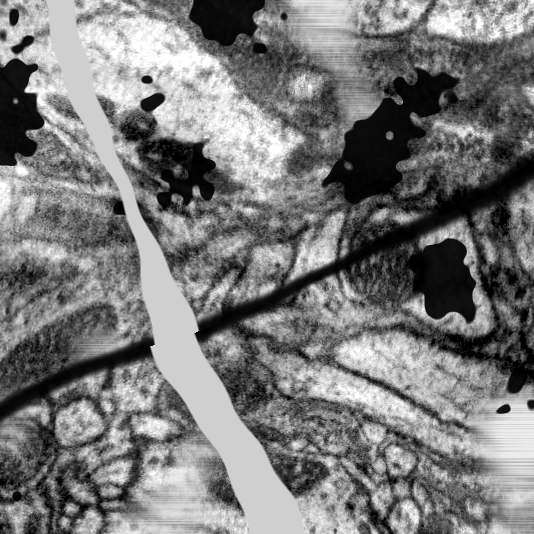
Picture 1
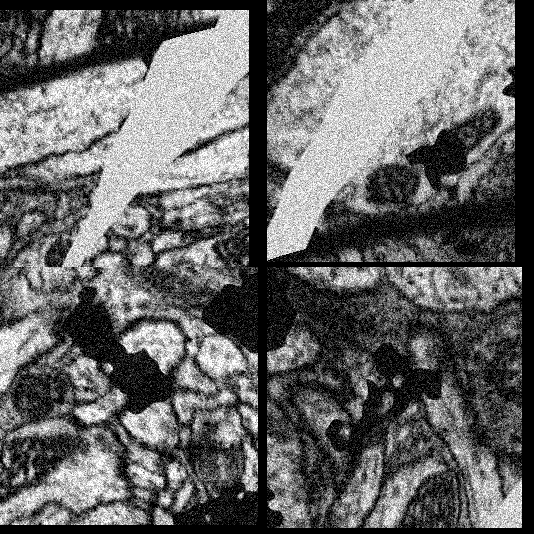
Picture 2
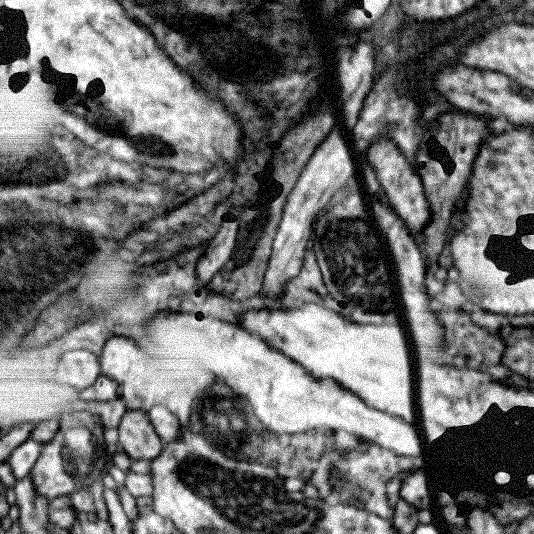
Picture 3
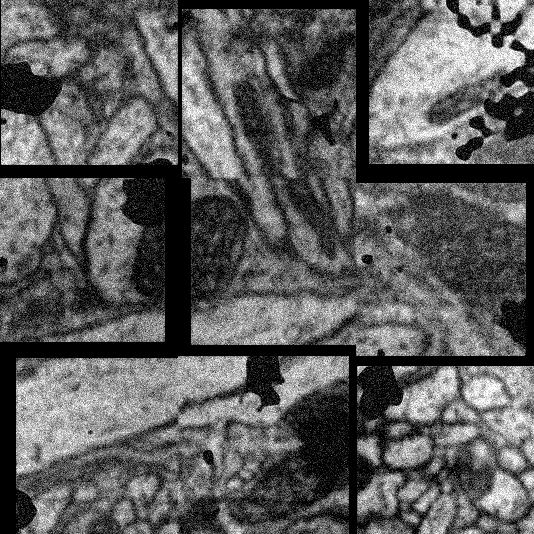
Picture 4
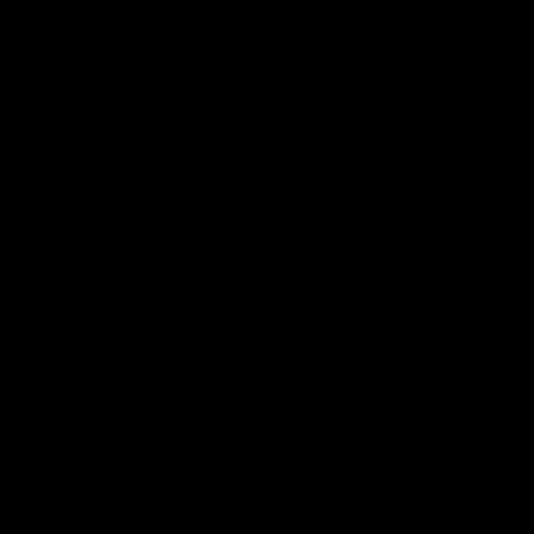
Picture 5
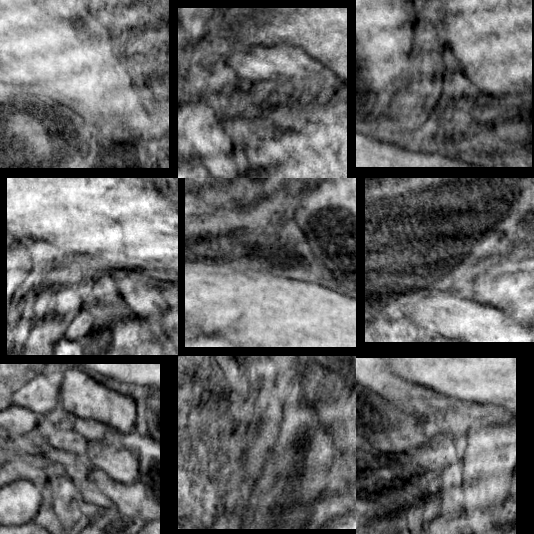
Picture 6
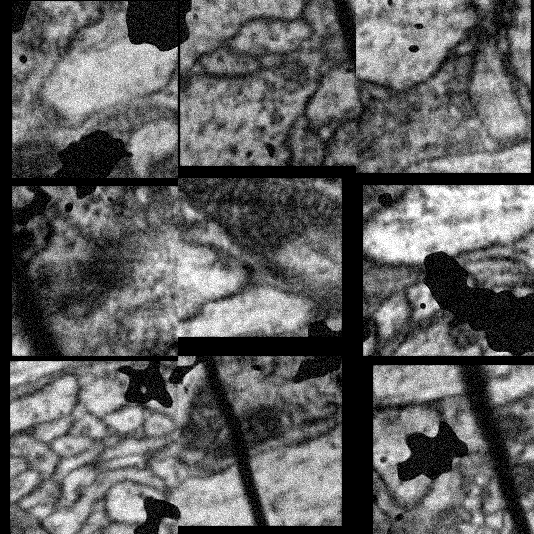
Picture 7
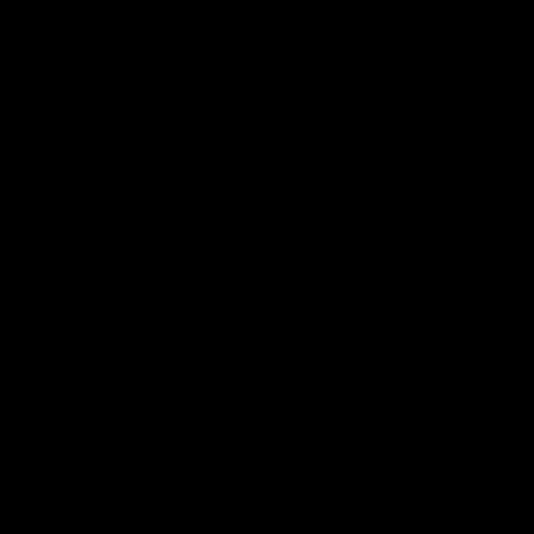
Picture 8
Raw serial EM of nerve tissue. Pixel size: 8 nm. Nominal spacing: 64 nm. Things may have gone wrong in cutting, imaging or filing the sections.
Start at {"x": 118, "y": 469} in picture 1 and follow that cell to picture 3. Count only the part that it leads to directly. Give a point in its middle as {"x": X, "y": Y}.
{"x": 135, "y": 485}

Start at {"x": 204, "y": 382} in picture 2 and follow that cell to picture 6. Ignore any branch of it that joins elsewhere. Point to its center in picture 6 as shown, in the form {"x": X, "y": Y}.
{"x": 59, "y": 419}

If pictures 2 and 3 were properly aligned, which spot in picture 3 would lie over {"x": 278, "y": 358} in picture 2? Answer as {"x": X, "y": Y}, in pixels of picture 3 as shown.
{"x": 482, "y": 105}

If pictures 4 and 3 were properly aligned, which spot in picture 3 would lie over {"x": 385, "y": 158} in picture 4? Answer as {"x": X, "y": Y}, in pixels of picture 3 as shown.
{"x": 181, "y": 173}

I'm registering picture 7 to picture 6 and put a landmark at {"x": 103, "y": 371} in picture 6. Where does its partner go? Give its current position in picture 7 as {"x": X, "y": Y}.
{"x": 35, "y": 378}

